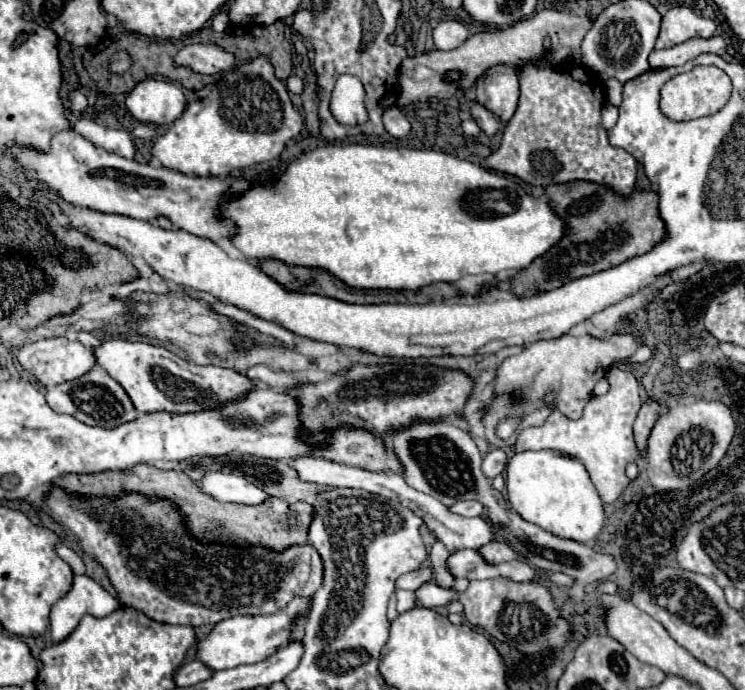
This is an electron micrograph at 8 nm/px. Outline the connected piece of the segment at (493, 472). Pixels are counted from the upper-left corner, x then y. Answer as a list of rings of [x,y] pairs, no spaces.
[[[491,450],[487,452],[485,460],[483,460],[483,474],[493,480],[495,476],[499,476],[505,470],[507,464],[507,454],[503,450]]]

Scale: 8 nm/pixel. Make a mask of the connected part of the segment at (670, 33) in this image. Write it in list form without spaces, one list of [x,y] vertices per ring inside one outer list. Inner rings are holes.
[[[685,6],[671,8],[661,20],[661,34],[655,48],[671,48],[691,38],[711,38],[715,34],[715,22],[697,16]]]

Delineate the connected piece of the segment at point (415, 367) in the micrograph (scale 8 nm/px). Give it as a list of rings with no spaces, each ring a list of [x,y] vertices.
[[[353,364],[343,372],[333,374],[327,380],[319,382],[305,382],[303,386],[295,386],[295,400],[299,404],[299,424],[301,424],[301,438],[313,450],[323,450],[329,446],[329,438],[339,428],[359,428],[371,430],[371,434],[379,434],[385,440],[387,434],[395,434],[395,430],[403,430],[407,426],[415,426],[419,422],[443,422],[449,416],[463,418],[463,408],[471,398],[471,390],[475,382],[471,382],[469,374],[463,370],[453,368],[439,368],[433,364]]]

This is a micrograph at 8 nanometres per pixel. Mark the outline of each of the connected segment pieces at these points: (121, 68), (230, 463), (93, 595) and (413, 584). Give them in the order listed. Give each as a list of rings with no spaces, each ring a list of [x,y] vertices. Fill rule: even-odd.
[[[117,52],[117,54],[111,58],[109,68],[111,68],[113,72],[117,72],[117,74],[125,72],[125,70],[129,68],[129,56],[127,56],[127,52]]]
[[[225,454],[225,456],[203,456],[203,458],[187,458],[183,462],[147,462],[155,468],[175,468],[185,472],[191,480],[195,478],[203,478],[203,474],[207,474],[207,470],[227,470],[231,474],[243,474],[243,478],[247,478],[249,482],[253,482],[255,486],[263,488],[267,494],[275,496],[275,498],[283,498],[287,502],[309,502],[313,500],[313,496],[321,490],[321,486],[303,482],[297,478],[295,470],[291,470],[287,466],[285,460],[271,460],[271,458],[259,458],[259,456],[249,456],[249,454]]]
[[[75,574],[71,590],[61,600],[57,600],[50,610],[49,630],[53,642],[67,638],[85,614],[103,618],[117,608],[117,598],[105,592],[93,578],[87,574]]]
[[[419,568],[419,570],[413,570],[413,572],[407,572],[403,574],[399,580],[397,580],[397,588],[403,588],[403,590],[417,590],[421,584],[425,582],[431,582],[435,578],[435,570],[433,568]]]

